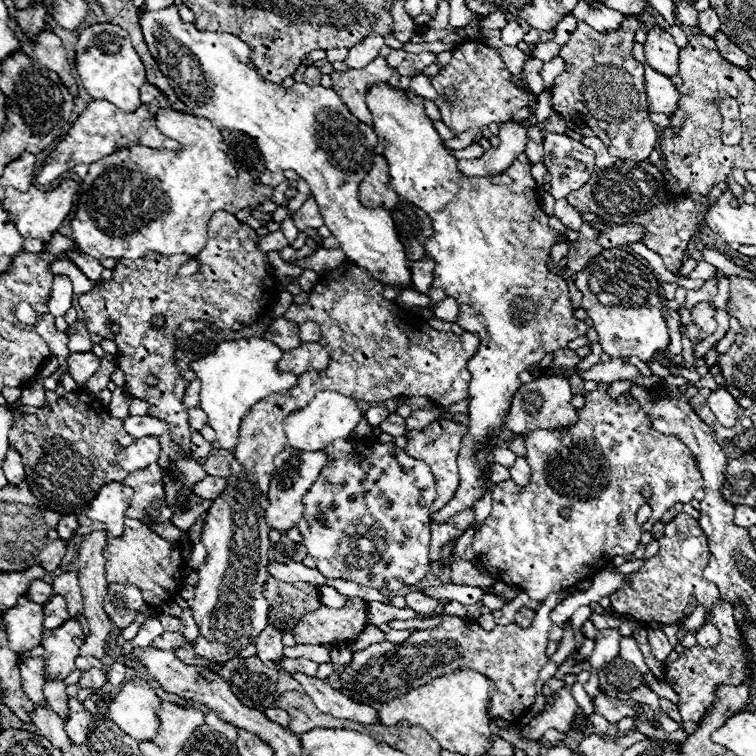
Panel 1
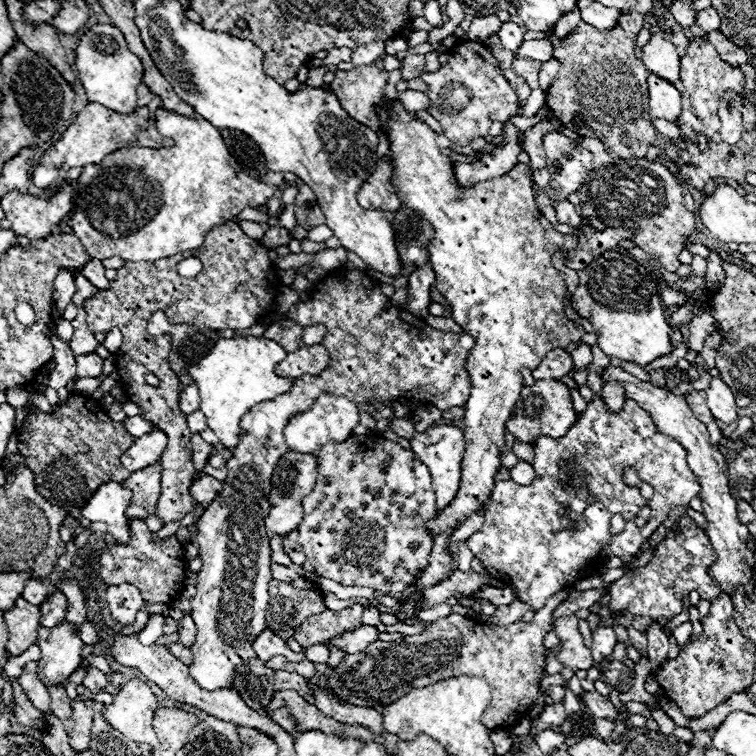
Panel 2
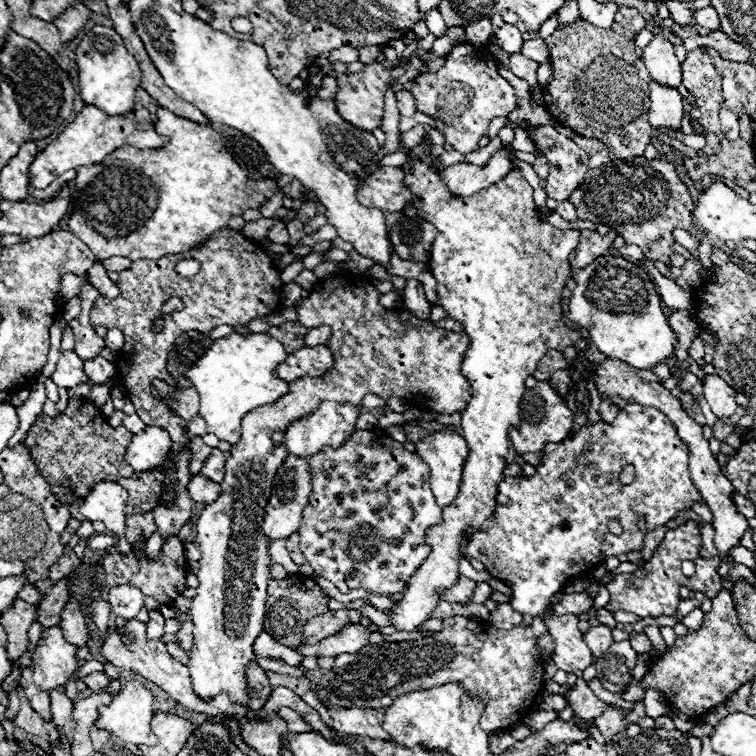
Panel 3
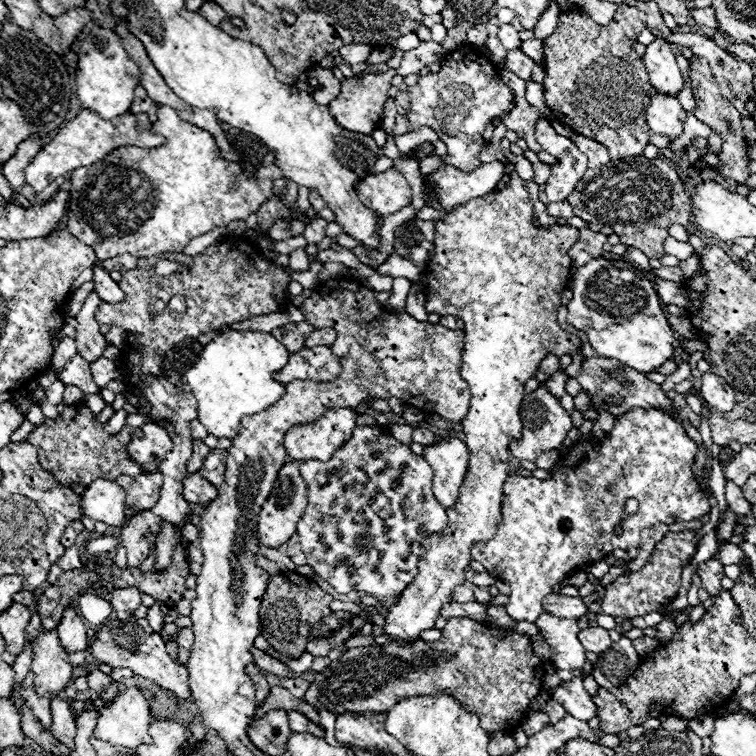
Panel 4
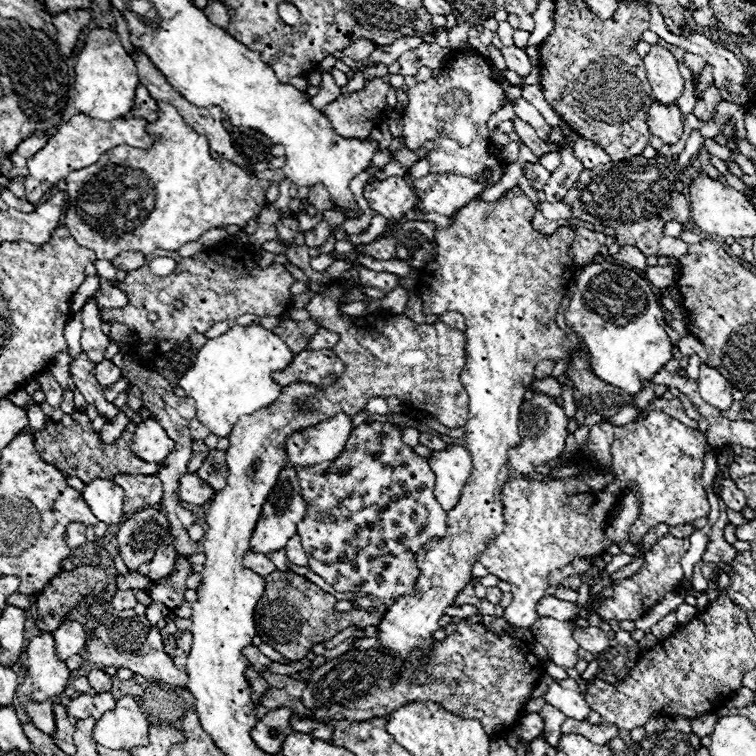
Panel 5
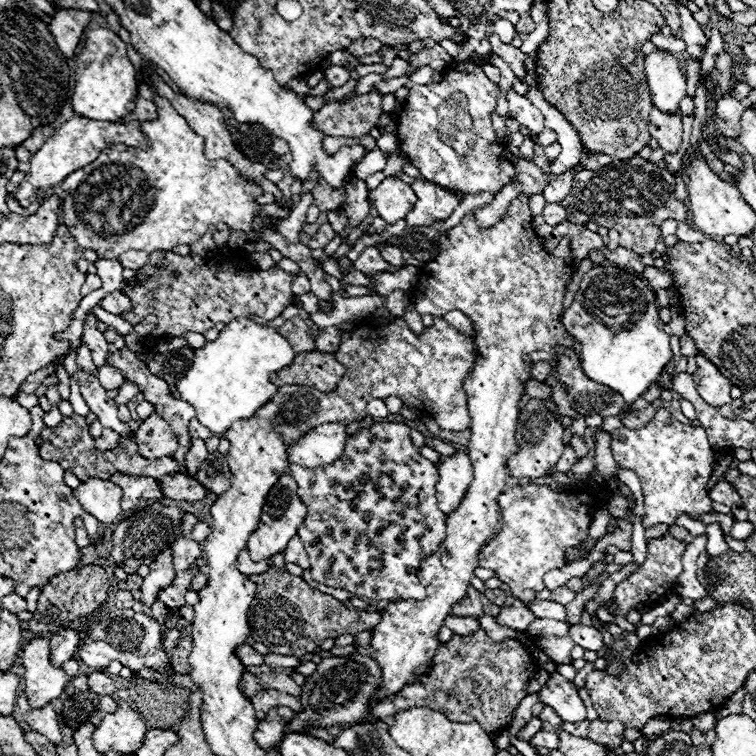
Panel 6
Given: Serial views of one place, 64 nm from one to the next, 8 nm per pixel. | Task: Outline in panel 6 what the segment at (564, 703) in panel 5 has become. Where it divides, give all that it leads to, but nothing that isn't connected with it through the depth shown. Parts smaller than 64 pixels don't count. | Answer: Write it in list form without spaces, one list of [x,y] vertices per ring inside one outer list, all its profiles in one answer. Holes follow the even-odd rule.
[[[560,674],[548,678],[540,690],[540,702],[552,706],[564,722],[582,722],[586,720],[586,706],[572,680],[566,680]]]

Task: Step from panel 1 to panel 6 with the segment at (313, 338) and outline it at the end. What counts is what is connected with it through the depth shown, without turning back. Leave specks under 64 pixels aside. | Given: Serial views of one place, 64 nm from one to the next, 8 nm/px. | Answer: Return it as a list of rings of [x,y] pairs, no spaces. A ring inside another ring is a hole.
[[[322,328],[320,334],[316,336],[314,348],[334,354],[336,348],[338,348],[338,344],[340,344],[340,338],[342,338],[342,332],[338,328]]]

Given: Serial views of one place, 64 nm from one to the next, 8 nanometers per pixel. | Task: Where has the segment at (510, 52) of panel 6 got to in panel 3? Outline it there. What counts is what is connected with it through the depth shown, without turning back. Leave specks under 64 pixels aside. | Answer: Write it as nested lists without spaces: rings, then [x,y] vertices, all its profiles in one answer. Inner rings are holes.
[[[512,54],[510,56],[510,64],[508,64],[508,68],[518,76],[518,78],[524,78],[530,86],[536,86],[538,84],[538,80],[536,80],[536,70],[538,70],[538,62],[534,62],[534,60],[528,60],[528,58],[524,58],[522,54]]]

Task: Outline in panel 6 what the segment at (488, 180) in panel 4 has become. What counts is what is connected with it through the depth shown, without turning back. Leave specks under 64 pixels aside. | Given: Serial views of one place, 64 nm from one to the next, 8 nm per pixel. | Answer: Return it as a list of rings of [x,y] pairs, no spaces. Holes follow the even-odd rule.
[[[414,180],[412,190],[418,196],[416,210],[408,214],[408,226],[430,226],[436,220],[446,220],[454,212],[454,208],[462,202],[460,196],[436,186],[428,180]]]

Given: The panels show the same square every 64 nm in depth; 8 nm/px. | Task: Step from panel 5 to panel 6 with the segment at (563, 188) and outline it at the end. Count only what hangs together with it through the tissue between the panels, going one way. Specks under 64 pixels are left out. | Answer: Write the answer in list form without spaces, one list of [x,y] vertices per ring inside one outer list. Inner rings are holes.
[[[568,168],[566,172],[562,174],[554,174],[552,180],[548,182],[548,186],[544,188],[542,196],[546,198],[546,202],[560,202],[564,200],[564,196],[570,192],[572,188],[572,180],[574,180],[576,172],[572,168]]]

